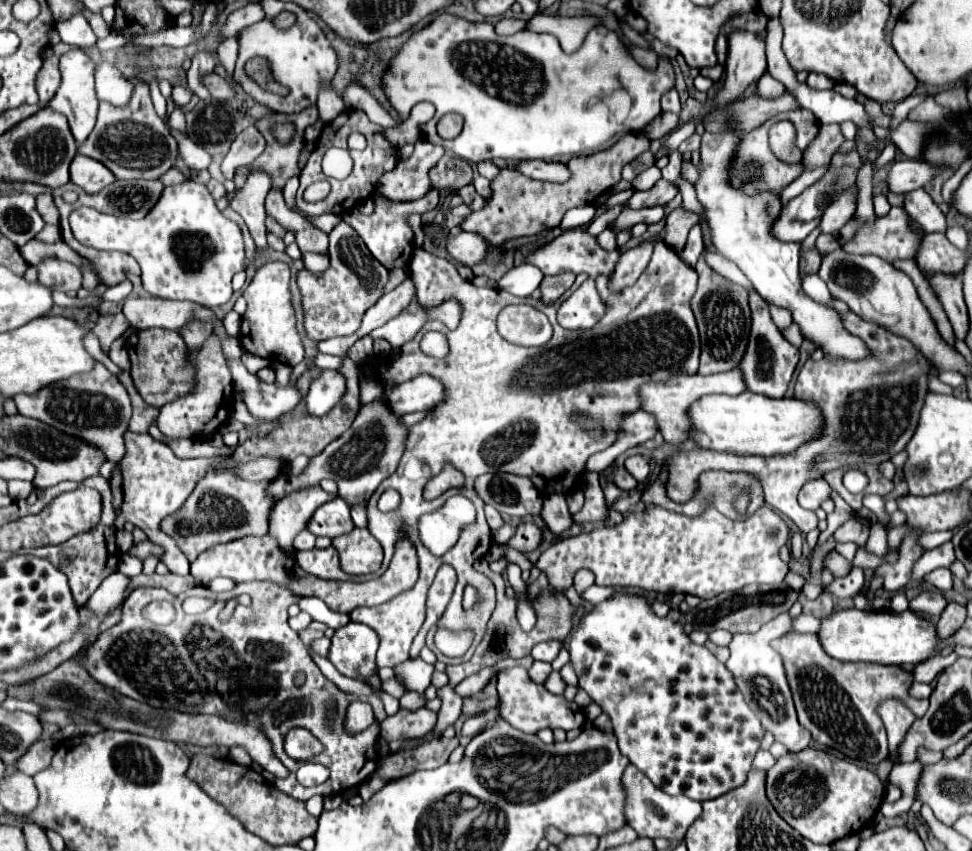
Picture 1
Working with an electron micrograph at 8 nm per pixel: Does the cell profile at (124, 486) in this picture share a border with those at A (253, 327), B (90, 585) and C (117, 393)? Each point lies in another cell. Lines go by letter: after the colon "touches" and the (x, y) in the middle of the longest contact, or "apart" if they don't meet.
A: apart
B: touches (112, 505)
C: touches (124, 448)

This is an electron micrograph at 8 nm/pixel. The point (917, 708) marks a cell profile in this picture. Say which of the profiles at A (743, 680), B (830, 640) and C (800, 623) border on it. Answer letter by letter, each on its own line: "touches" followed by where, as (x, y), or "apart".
A: touches (789, 683)
B: touches (853, 661)
C: touches (806, 632)

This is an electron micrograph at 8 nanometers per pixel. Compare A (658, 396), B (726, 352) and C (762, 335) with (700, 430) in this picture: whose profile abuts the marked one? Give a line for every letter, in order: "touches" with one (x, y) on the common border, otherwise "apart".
A: touches (700, 399)
B: apart
C: touches (764, 394)

